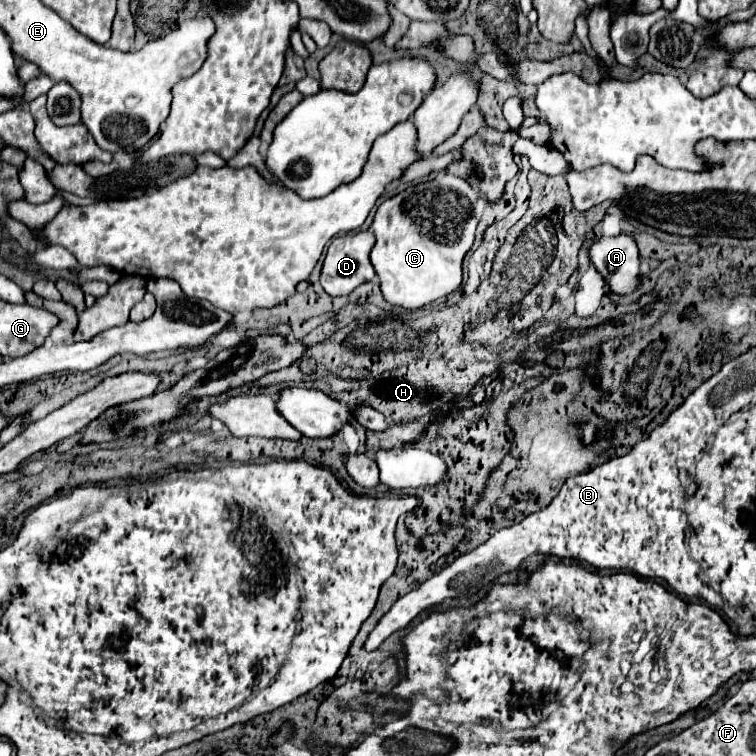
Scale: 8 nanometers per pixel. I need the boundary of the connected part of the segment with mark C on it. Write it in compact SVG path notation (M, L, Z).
M440 173L434 181L410 185L378 207L372 221L376 245L370 259L388 303L418 309L460 287L462 259L474 243L474 229L480 219L476 203L478 193L470 183Z

